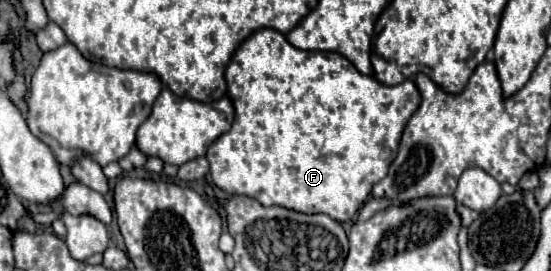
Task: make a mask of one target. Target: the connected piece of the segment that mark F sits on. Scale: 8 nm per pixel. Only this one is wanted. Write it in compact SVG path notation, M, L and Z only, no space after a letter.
M259 29L247 41L241 43L241 47L235 51L231 63L227 65L225 81L227 81L227 97L231 99L231 103L235 107L235 121L233 121L231 129L227 133L223 133L207 149L209 173L211 173L213 185L217 185L221 191L225 191L229 195L253 197L265 207L279 205L279 207L285 207L285 209L291 209L297 213L325 213L339 223L351 221L357 215L357 211L363 207L363 203L367 201L371 187L387 175L387 169L393 161L393 153L397 153L397 145L399 145L401 133L405 129L405 123L409 121L413 111L419 107L419 91L411 79L407 79L399 85L393 85L393 87L379 85L379 81L375 81L371 75L361 75L343 55L333 53L333 51L301 51L301 49L293 47L285 39L285 35L275 29Z

